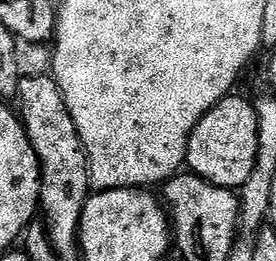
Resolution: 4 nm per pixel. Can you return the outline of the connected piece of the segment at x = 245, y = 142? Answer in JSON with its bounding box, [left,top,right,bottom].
[185,94,259,190]

